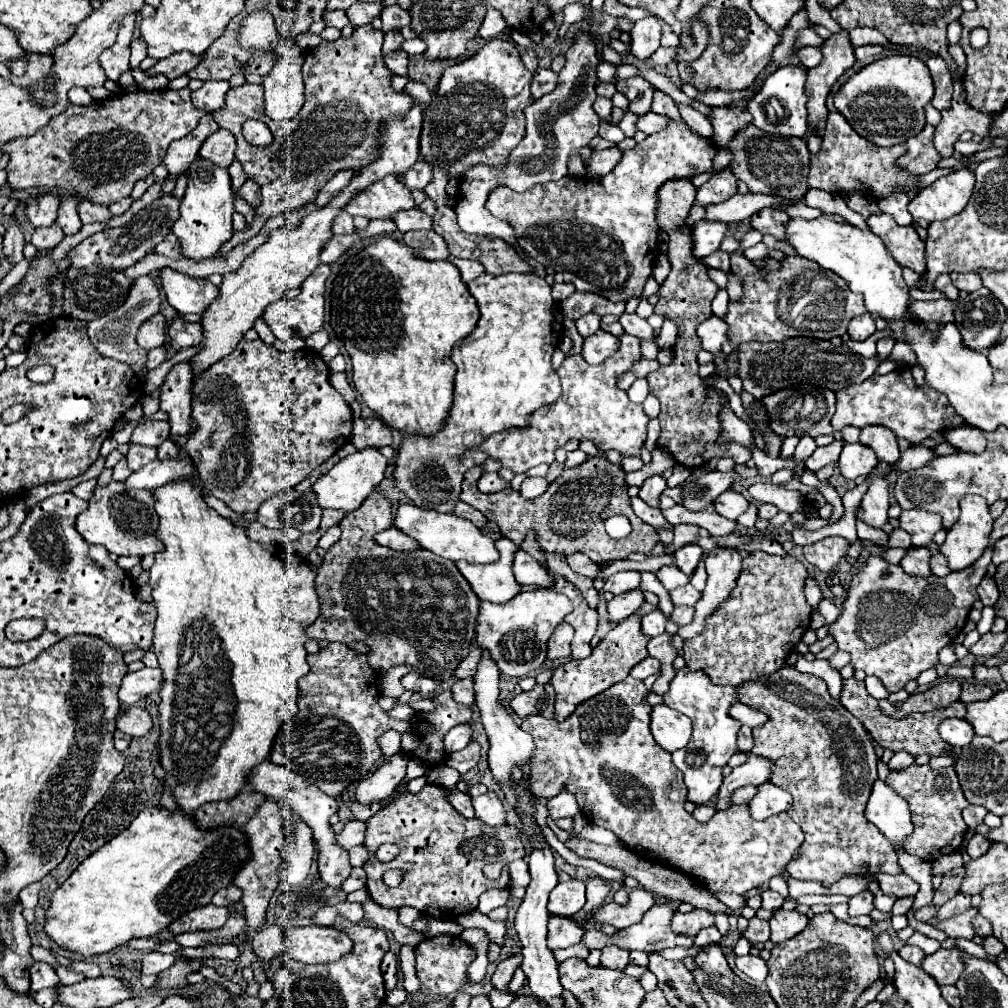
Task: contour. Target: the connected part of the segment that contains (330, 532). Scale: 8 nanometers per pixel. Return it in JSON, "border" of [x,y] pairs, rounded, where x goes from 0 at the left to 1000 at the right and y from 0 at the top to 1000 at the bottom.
{"border":[[[333,520],[333,522],[329,522],[329,524],[323,526],[323,530],[317,534],[315,542],[319,542],[319,544],[327,544],[331,538],[335,538],[335,534],[337,534],[337,522]]]}

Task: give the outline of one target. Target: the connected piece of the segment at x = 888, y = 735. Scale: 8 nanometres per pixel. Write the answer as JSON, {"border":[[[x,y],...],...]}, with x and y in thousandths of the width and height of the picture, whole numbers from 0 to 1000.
{"border":[[[847,673],[843,675],[837,675],[837,685],[835,685],[835,690],[833,690],[833,696],[835,700],[845,708],[849,710],[855,720],[863,726],[863,730],[875,740],[875,742],[883,742],[885,746],[893,746],[893,744],[899,744],[901,748],[905,750],[942,750],[946,756],[950,754],[950,748],[946,748],[940,740],[937,738],[937,734],[933,732],[931,728],[931,720],[935,714],[942,712],[942,710],[956,710],[958,708],[958,700],[954,696],[948,696],[948,698],[942,698],[940,702],[933,702],[933,704],[927,704],[927,706],[907,706],[907,708],[901,708],[899,712],[883,712],[879,710],[873,702],[871,702],[871,694],[867,694],[861,687],[859,687],[859,681],[857,677],[851,677]]]}

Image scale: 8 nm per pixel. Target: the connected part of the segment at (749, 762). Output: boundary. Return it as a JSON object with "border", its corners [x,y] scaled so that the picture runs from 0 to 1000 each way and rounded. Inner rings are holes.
{"border":[[[740,746],[740,756],[736,760],[728,762],[726,768],[718,772],[714,786],[712,786],[710,804],[718,804],[726,798],[724,790],[730,782],[754,780],[754,778],[764,774],[764,768],[766,768],[766,756],[764,754],[758,754],[758,750],[750,750],[748,746]]]}

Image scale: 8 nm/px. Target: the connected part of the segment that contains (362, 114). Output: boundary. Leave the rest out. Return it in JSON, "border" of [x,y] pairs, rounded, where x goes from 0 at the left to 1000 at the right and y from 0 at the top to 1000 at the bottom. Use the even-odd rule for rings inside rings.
{"border":[[[365,24],[365,26],[353,26],[351,34],[347,38],[335,38],[331,42],[319,40],[317,46],[310,48],[304,54],[304,60],[302,60],[304,101],[302,101],[300,109],[294,113],[294,117],[290,117],[290,119],[274,121],[274,119],[266,119],[266,115],[262,115],[262,87],[260,87],[260,83],[240,83],[236,87],[228,87],[226,95],[224,95],[224,101],[222,101],[222,107],[218,107],[218,111],[210,111],[216,125],[228,129],[234,135],[234,139],[236,139],[234,157],[236,157],[236,151],[238,151],[238,161],[242,165],[244,175],[248,179],[252,179],[254,183],[258,183],[260,198],[252,206],[254,214],[266,218],[270,214],[284,212],[288,208],[296,208],[296,206],[304,204],[306,200],[310,200],[315,194],[315,188],[335,169],[339,169],[339,167],[359,167],[359,165],[365,163],[365,159],[371,159],[373,149],[369,149],[369,147],[373,147],[371,141],[373,141],[373,129],[375,129],[377,121],[383,115],[403,113],[407,109],[407,105],[411,103],[411,99],[403,91],[391,91],[389,89],[387,69],[381,63],[379,52],[377,52],[379,42],[381,42],[379,30],[371,30]],[[248,117],[260,119],[270,129],[270,133],[274,137],[270,139],[268,145],[254,147],[254,145],[250,145],[242,139],[240,121],[244,121]]]}

